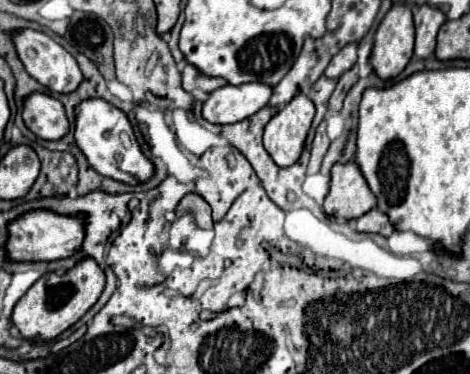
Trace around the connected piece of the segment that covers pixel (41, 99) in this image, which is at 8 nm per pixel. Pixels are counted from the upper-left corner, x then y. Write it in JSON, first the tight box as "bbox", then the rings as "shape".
{"bbox":[21,91,69,139],"shape":[[[35,91],[23,99],[21,117],[27,129],[31,129],[41,139],[61,139],[69,129],[69,121],[65,117],[61,101],[41,91]]]}

